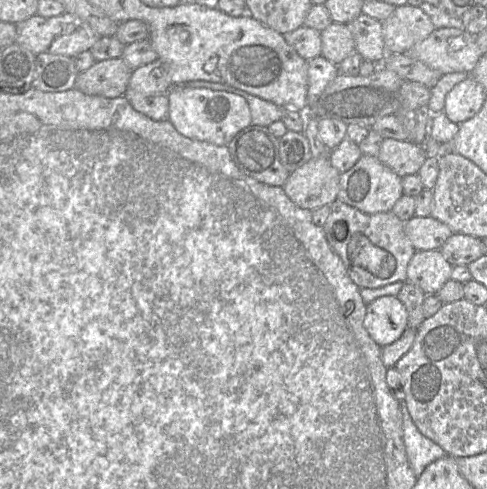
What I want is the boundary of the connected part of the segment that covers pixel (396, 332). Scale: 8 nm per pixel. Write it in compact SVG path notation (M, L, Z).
M382 296L367 304L364 328L380 347L398 340L407 327L407 310L396 296Z

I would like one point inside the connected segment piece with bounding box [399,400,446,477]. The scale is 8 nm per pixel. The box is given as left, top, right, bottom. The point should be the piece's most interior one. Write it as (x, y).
(421, 451)

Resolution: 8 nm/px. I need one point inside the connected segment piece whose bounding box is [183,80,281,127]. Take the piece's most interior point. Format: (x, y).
(263, 113)

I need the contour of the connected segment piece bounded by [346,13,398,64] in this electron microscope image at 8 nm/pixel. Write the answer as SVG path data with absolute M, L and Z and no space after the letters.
M361 13L357 18L347 23L346 26L352 33L355 42L355 52L358 53L363 60L372 61L373 63L380 64L385 59L387 54L398 54L398 53L387 53L383 39L382 23L379 20Z

